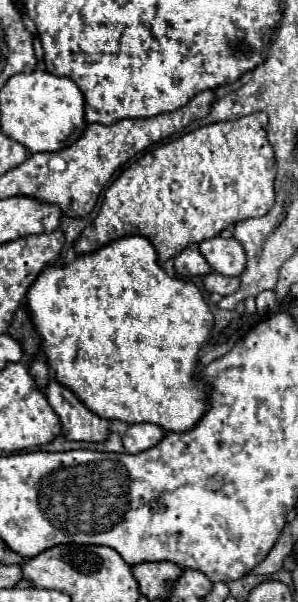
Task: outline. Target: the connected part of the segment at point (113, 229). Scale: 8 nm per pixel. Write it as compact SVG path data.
M258 111L236 121L218 121L186 133L170 143L146 153L134 165L124 169L120 177L106 189L98 217L80 233L74 243L76 253L92 253L114 239L126 235L144 235L158 251L158 261L164 263L176 257L186 247L196 247L204 239L216 237L228 225L244 219L262 217L274 203L276 161L272 145L266 137L268 117Z

